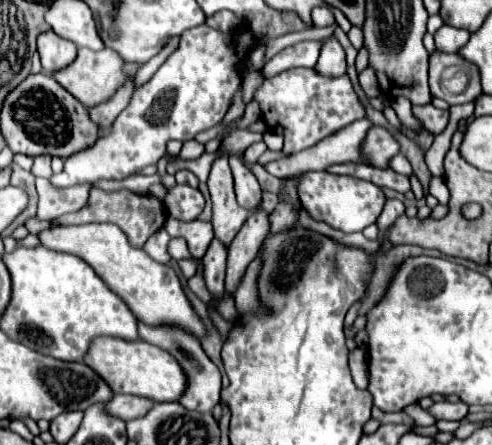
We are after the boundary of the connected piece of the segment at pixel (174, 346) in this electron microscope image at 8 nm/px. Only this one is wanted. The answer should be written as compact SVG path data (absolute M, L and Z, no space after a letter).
M143 322L139 324L139 338L155 344L159 348L163 348L165 352L171 352L171 356L175 356L175 360L179 360L179 366L183 368L183 372L187 372L187 392L183 392L183 396L179 398L179 402L189 408L189 410L197 410L197 412L211 412L213 406L219 402L219 392L221 392L221 372L219 368L207 358L207 354L201 348L201 342L195 340L195 336L191 336L191 332L183 332L183 328L149 328Z

